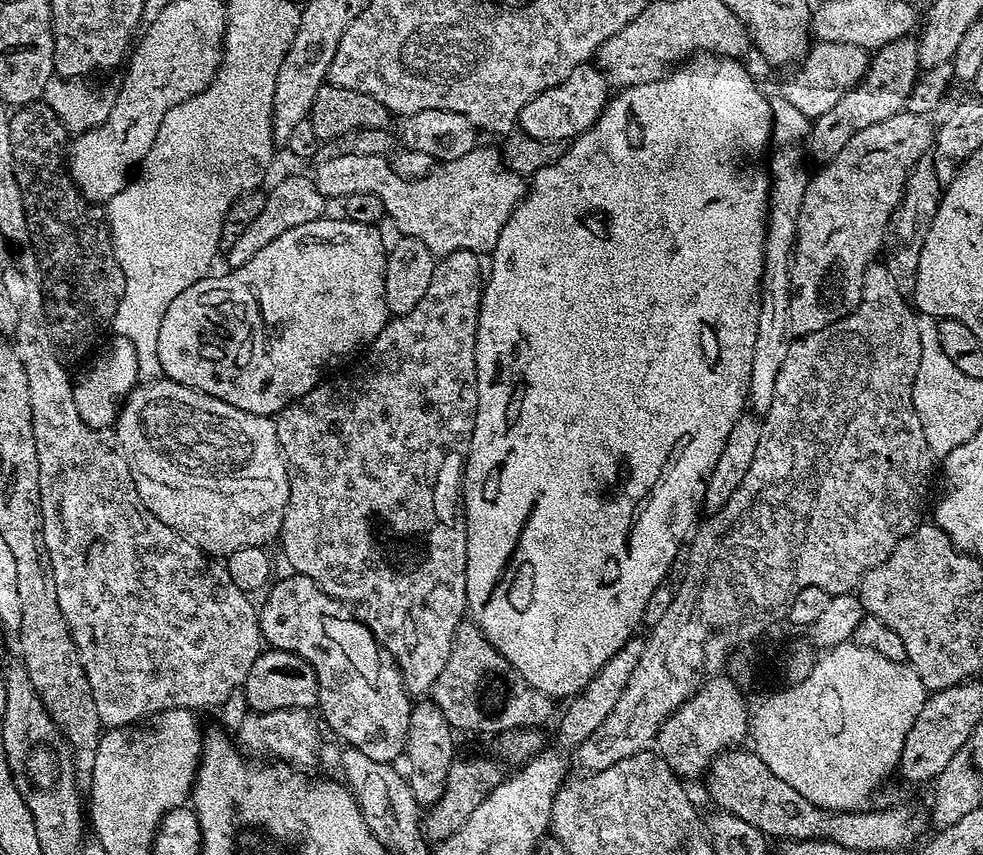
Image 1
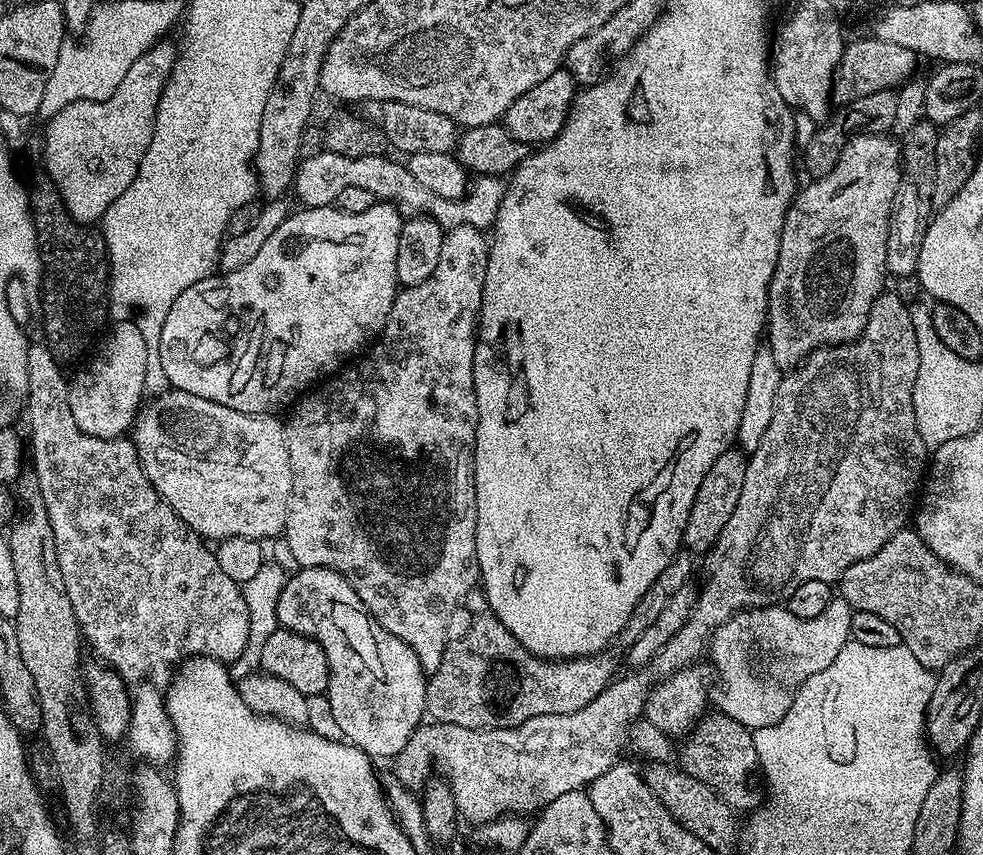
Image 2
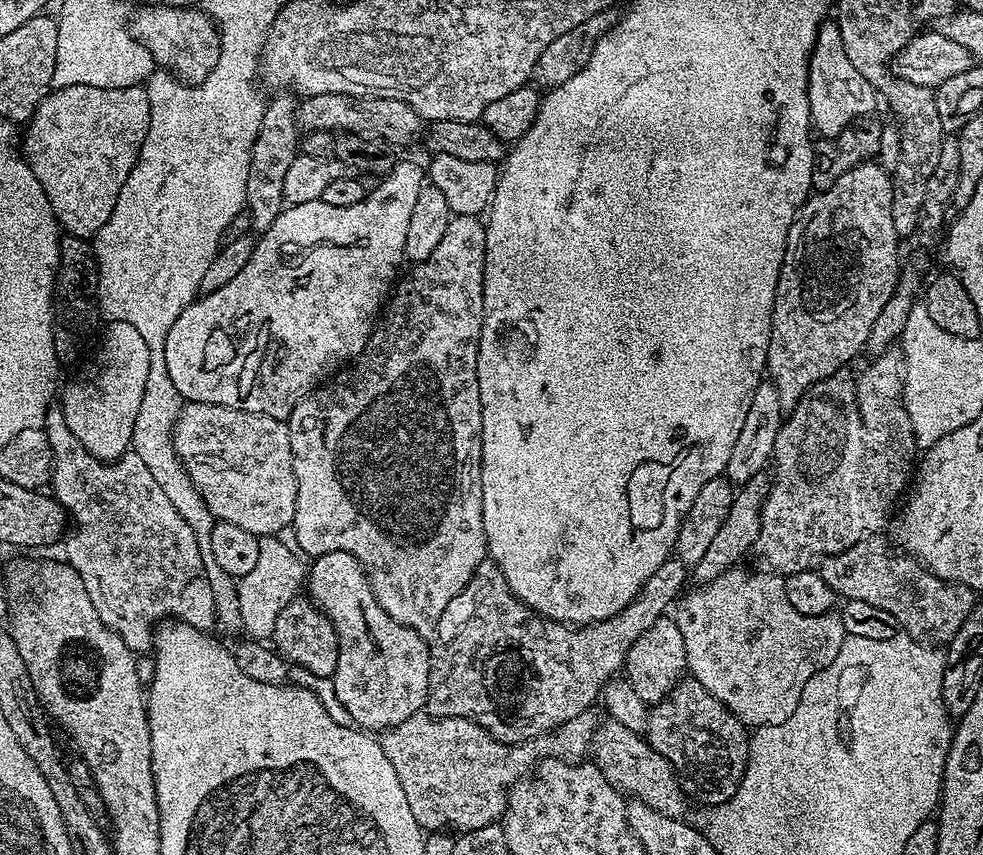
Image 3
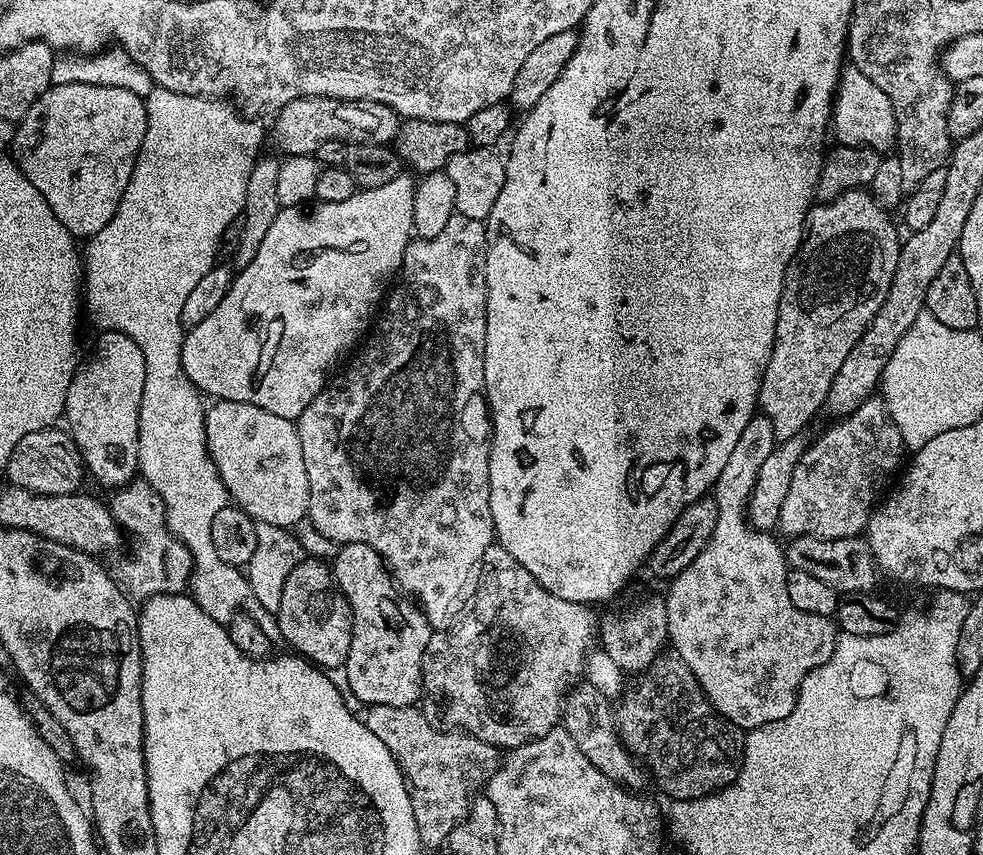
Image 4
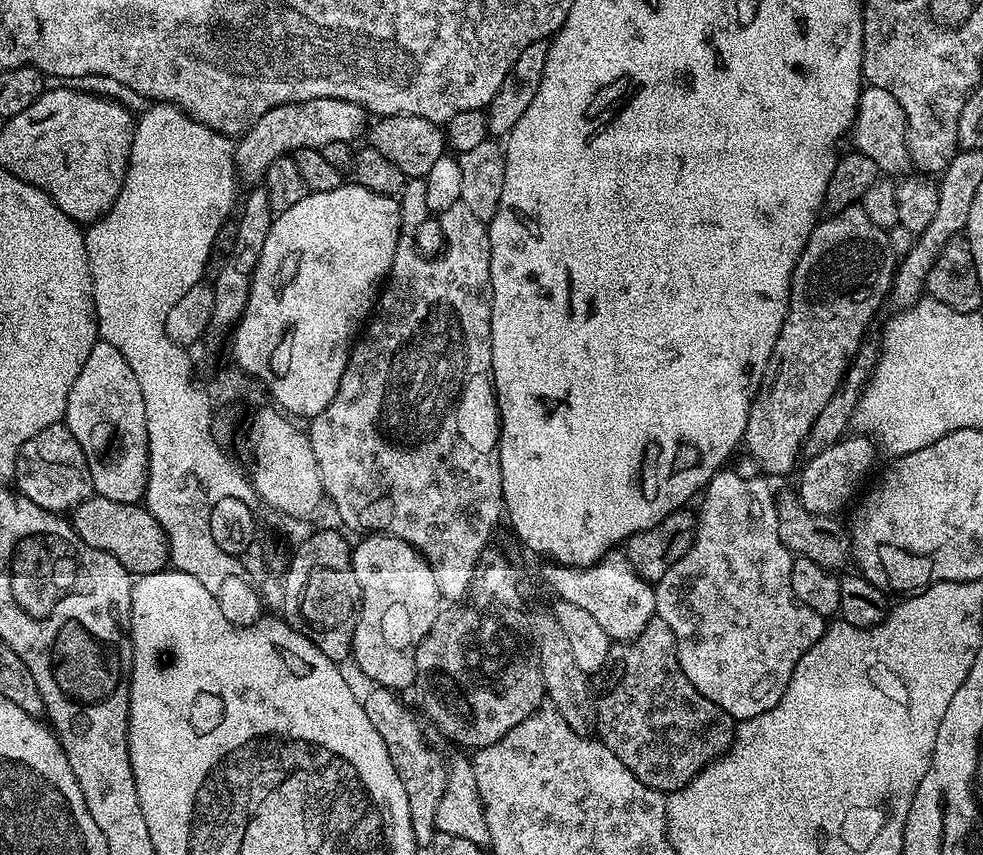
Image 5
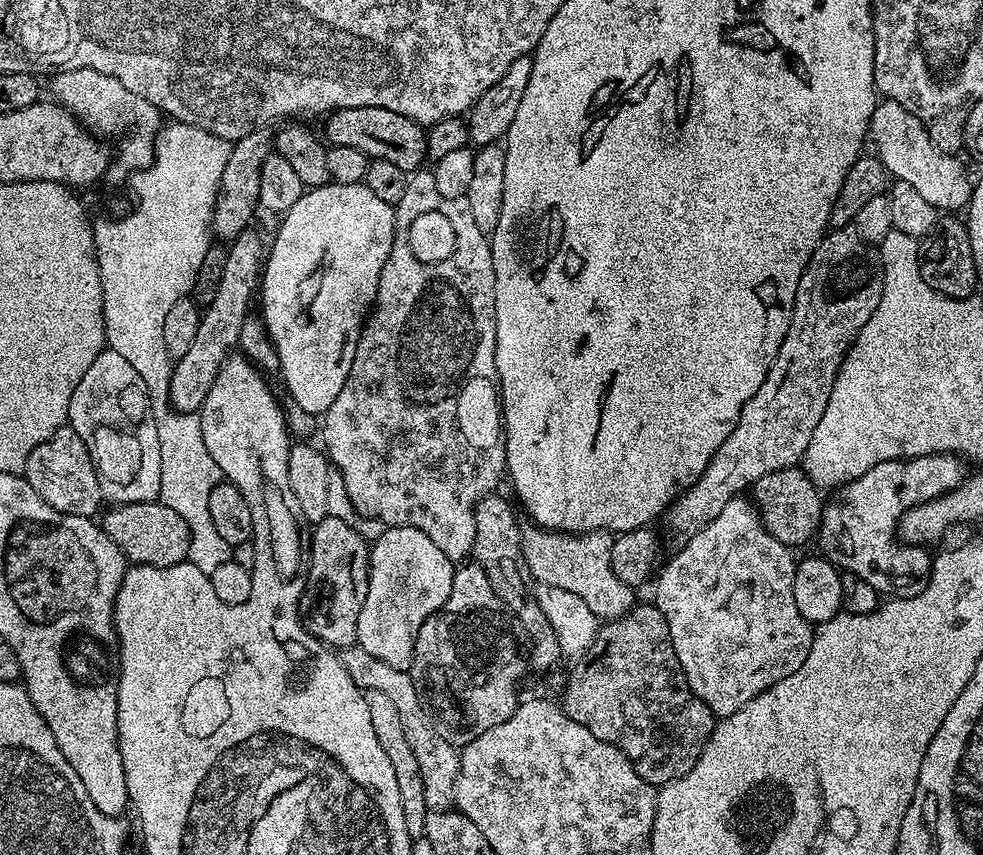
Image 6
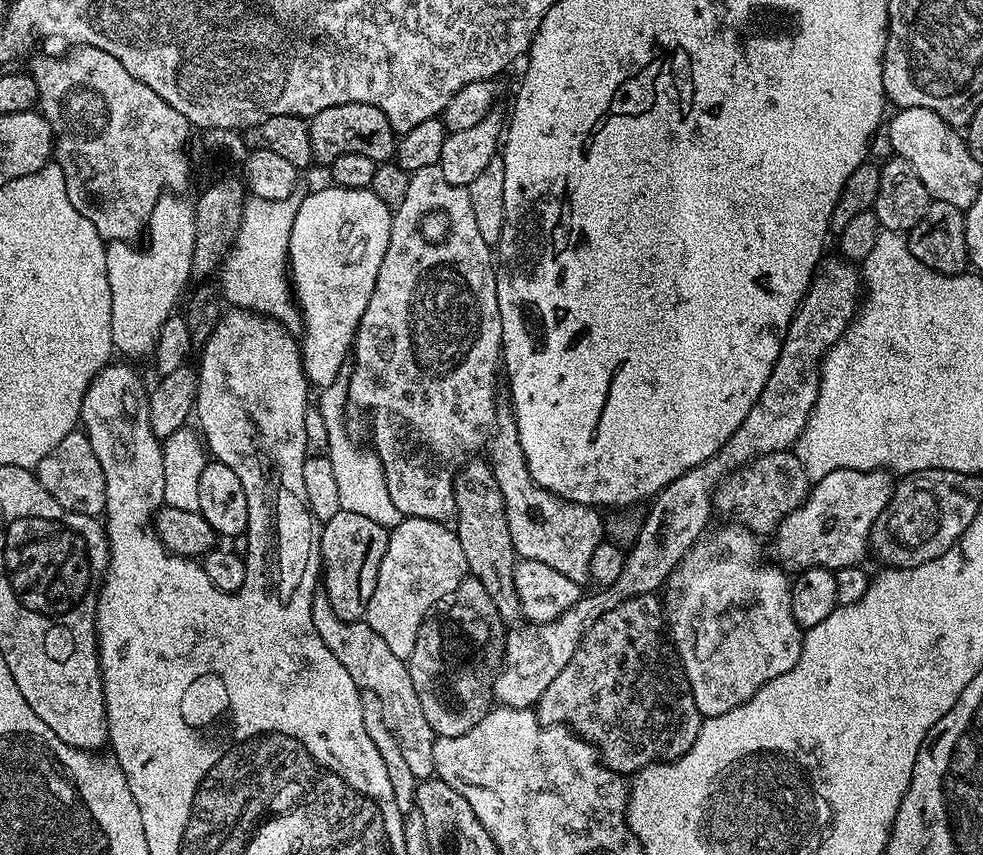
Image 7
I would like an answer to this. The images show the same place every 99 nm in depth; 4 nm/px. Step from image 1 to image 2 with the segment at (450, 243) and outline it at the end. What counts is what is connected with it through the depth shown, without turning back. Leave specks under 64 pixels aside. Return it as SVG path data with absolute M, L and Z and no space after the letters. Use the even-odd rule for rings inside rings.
M330 151L314 154L314 158L300 160L296 166L294 193L300 198L300 204L306 208L327 208L335 205L338 194L347 190L349 186L358 186L362 190L370 190L377 201L387 202L400 212L401 217L427 214L438 221L441 228L457 228L469 224L481 230L491 229L496 223L498 206L502 206L505 181L499 176L476 176L465 196L460 200L438 198L414 182L414 174L410 174L403 163L391 160L391 155L385 154L374 158L346 158L342 154Z

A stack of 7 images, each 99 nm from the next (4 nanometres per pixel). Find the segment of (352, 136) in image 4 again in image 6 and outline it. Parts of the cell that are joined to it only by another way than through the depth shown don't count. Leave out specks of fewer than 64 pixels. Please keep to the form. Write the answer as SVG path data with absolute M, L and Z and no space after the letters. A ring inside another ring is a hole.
M261 130L246 134L246 138L235 141L230 150L230 158L226 158L226 170L222 170L220 193L216 196L216 205L212 211L212 236L220 242L231 242L238 238L253 223L252 215L260 208L260 187L262 186L262 162L273 151L274 136L271 131Z

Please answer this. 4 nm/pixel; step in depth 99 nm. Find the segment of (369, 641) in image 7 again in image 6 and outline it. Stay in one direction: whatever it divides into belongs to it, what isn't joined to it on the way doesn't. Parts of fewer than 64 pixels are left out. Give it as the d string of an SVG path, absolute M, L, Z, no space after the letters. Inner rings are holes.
M359 646L343 649L339 653L342 666L346 666L346 674L354 678L354 682L362 690L382 690L390 702L398 709L400 722L404 725L406 742L418 762L418 770L422 774L424 787L424 804L434 812L447 812L453 807L456 799L456 779L460 773L460 754L457 745L446 742L442 734L434 726L431 714L420 700L418 690L412 681L411 671L395 668L386 662L378 662Z

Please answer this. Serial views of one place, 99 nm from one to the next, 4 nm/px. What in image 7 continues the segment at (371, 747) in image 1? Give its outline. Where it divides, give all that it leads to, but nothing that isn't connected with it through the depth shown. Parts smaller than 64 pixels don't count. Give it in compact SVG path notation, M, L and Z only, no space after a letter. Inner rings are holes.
M413 516L401 519L400 525L389 531L386 554L382 558L382 566L378 566L378 582L374 586L374 594L370 594L366 623L370 630L374 630L374 634L378 634L378 638L382 638L382 642L386 642L391 652L408 661L410 654L414 654L418 630L428 613L468 575L466 554L462 554L462 542L458 542L455 531L447 523Z

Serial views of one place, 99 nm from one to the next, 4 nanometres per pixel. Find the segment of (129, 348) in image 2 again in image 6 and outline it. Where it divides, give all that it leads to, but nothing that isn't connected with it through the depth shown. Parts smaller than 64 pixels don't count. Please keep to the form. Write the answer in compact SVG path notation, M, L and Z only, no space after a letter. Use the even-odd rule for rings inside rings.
M105 347L103 352L94 358L90 370L82 374L82 382L74 386L74 398L70 398L68 424L86 442L100 479L100 495L113 505L137 504L147 500L156 500L160 495L160 479L162 478L162 454L158 446L158 428L156 413L152 410L152 400L148 397L146 382L118 354L118 350Z

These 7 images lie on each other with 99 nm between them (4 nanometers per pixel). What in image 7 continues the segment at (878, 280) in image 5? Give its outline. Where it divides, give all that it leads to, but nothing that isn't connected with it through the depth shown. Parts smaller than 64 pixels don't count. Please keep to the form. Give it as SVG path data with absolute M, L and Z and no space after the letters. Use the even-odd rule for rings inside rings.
M825 255L816 267L808 293L802 298L786 330L778 362L774 362L774 370L770 370L770 378L758 402L750 406L750 414L746 414L742 426L738 426L732 437L706 462L694 466L686 474L682 474L682 478L674 478L674 482L667 484L651 501L652 509L649 510L648 517L643 517L640 532L627 549L624 569L622 574L618 574L616 581L605 585L605 588L597 589L598 592L584 594L558 620L542 624L527 623L507 631L504 657L491 687L493 699L501 707L535 707L543 691L570 662L589 626L602 614L614 610L615 606L630 598L656 594L663 589L668 582L668 575L680 565L682 558L694 547L696 541L705 535L709 527L708 519L714 516L714 493L719 481L743 464L757 460L759 456L787 452L795 445L818 398L819 371L824 354L832 349L838 338L842 338L862 303L861 269L843 255L835 255Z

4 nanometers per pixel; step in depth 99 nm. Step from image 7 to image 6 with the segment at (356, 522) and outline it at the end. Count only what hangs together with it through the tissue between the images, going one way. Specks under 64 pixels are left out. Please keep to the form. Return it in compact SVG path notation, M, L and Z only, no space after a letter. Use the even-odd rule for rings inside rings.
M328 516L312 531L312 557L306 560L304 593L300 599L300 619L310 634L333 650L356 644L358 614L366 602L370 544L356 526L342 518Z

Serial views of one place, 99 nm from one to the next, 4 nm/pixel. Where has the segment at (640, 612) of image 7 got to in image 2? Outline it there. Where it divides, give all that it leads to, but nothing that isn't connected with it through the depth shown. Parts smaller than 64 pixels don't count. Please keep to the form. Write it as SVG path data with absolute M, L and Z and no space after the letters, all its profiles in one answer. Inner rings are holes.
M712 711L701 716L695 728L683 737L681 744L684 745L678 748L679 767L687 776L706 782L733 810L755 810L765 799L766 792L758 779L760 759L754 750L752 732L724 712Z

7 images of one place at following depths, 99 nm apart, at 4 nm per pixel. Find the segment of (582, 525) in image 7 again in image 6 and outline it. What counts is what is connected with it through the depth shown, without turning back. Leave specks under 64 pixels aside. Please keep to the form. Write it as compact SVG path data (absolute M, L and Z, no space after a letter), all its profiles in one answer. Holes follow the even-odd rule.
M528 522L521 527L520 537L524 543L522 554L526 554L526 566L533 581L537 585L549 584L578 594L600 622L619 620L637 603L634 589L612 572L610 550L613 533L603 530L587 534L554 532L551 528Z

